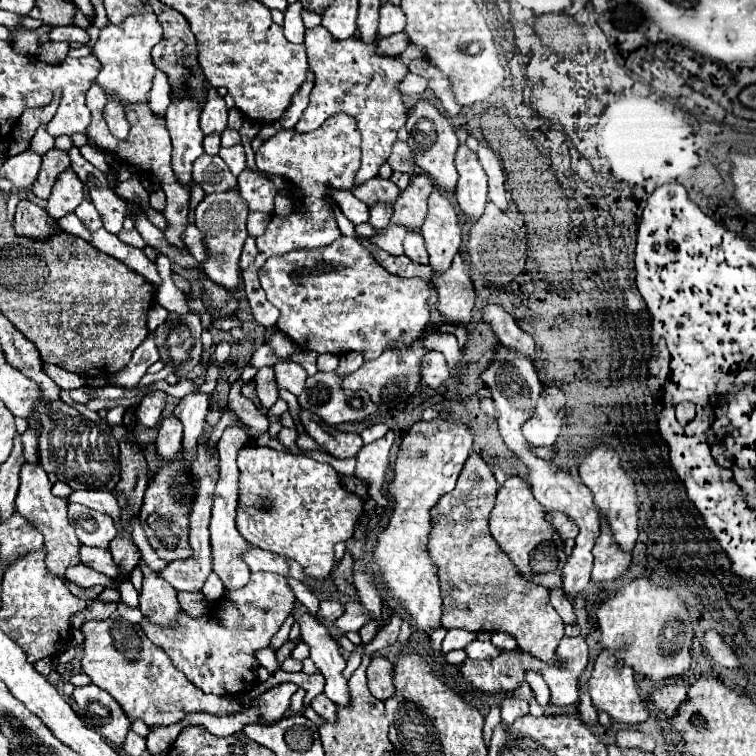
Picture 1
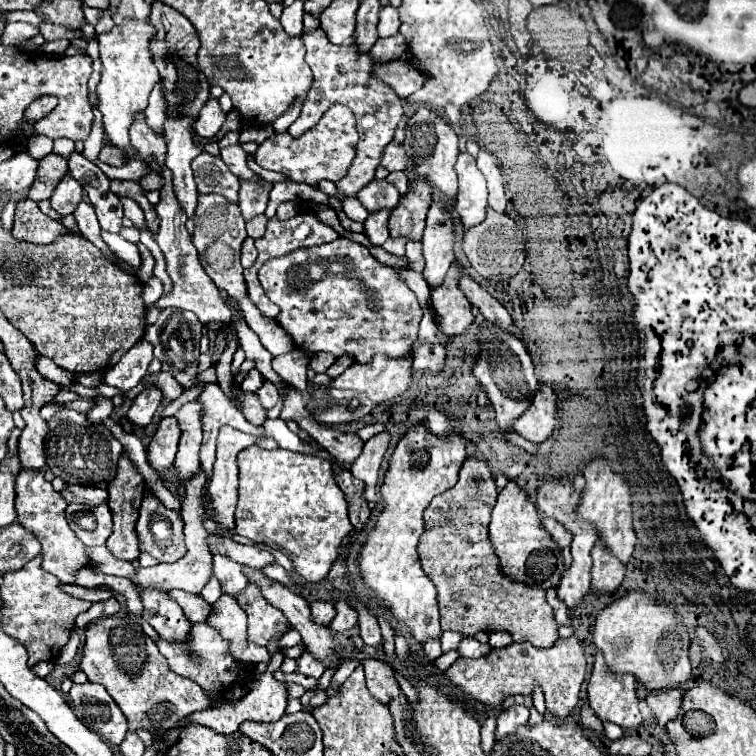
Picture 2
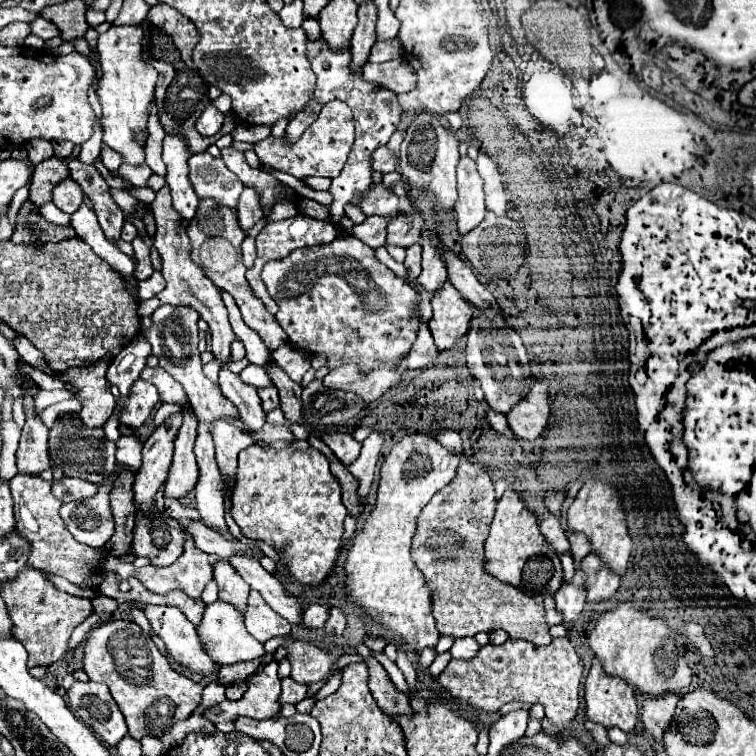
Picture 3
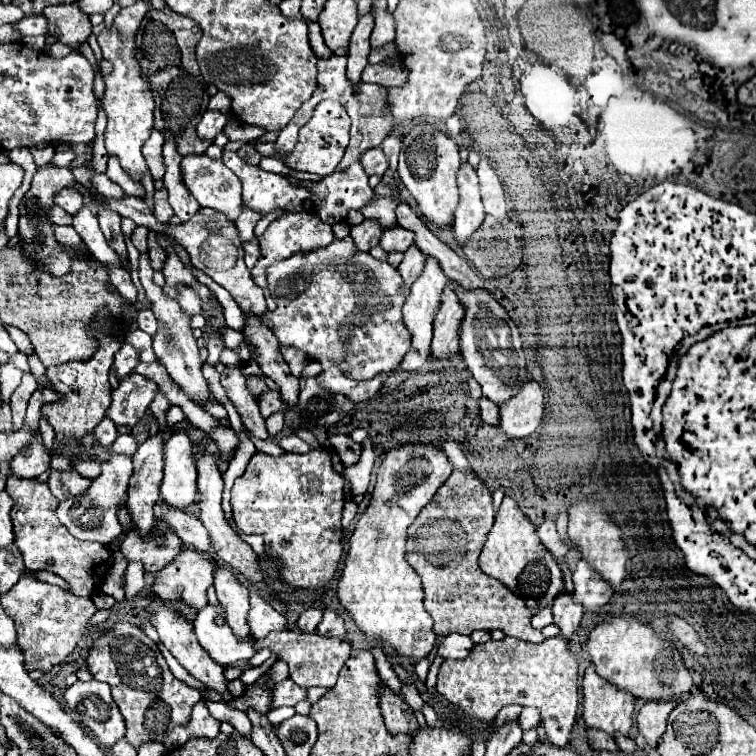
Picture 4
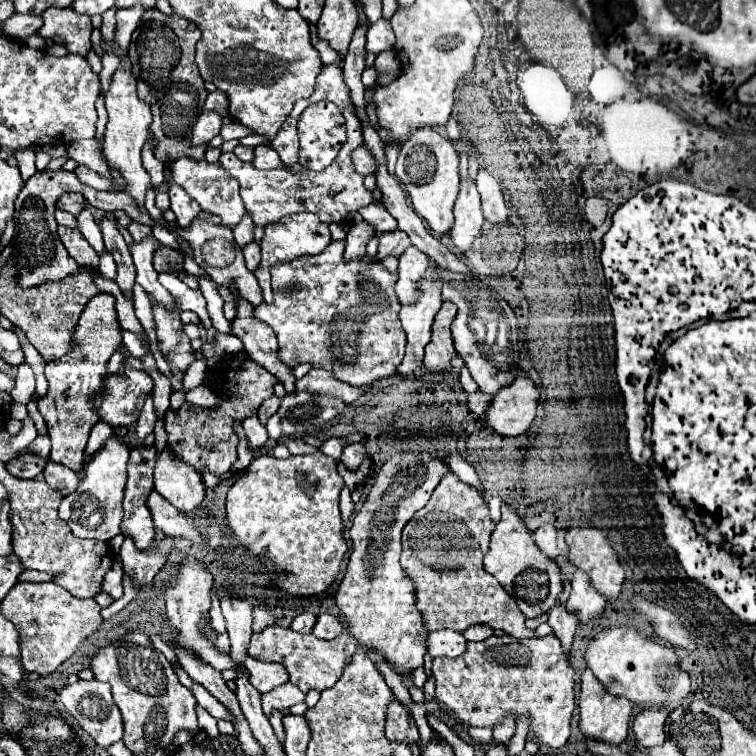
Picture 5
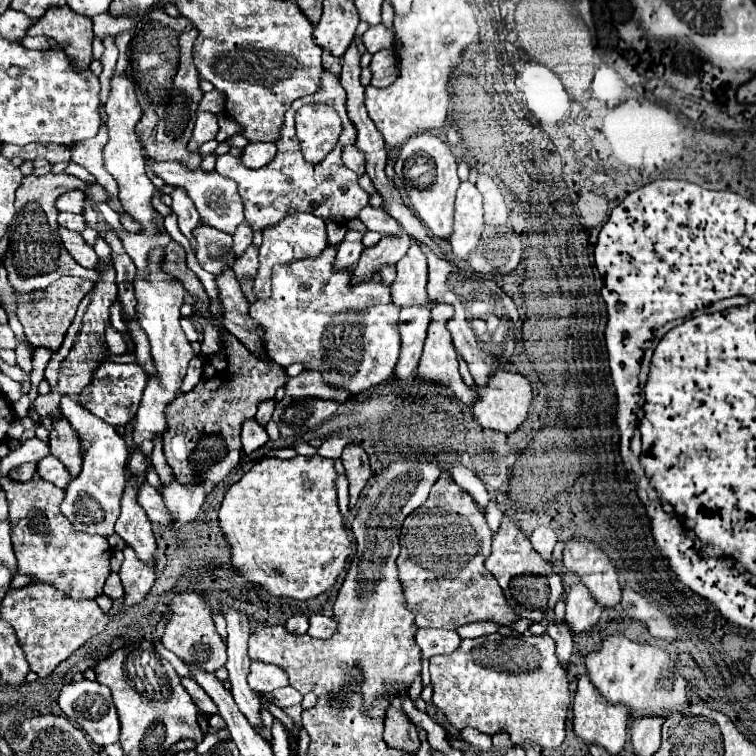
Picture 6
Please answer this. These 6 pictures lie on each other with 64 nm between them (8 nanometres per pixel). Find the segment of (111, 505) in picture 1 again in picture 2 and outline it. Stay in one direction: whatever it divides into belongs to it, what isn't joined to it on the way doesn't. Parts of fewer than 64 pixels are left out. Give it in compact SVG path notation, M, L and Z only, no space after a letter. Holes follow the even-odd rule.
M68 486L62 492L62 496L66 502L78 502L78 504L84 504L88 508L108 504L108 492L94 488L94 486Z

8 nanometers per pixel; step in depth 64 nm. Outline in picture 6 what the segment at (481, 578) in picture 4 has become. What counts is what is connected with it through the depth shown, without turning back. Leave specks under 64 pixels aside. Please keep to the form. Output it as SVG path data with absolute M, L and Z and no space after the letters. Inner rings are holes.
M428 502L412 512L402 526L400 532L400 556L398 556L398 570L400 570L400 582L404 586L404 594L408 598L408 610L416 614L416 626L418 628L446 628L456 630L470 622L496 622L498 626L512 628L520 616L514 612L514 608L506 602L506 596L496 582L496 578L486 572L484 560L488 554L450 554L450 530L448 530L448 514L444 518L444 508L428 508Z

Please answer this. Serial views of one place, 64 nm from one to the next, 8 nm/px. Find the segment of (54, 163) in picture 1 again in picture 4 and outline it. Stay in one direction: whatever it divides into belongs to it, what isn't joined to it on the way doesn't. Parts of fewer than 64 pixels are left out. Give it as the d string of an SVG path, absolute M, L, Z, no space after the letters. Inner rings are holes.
M46 164L42 168L36 170L34 178L32 178L32 188L28 190L28 194L24 196L22 204L20 204L20 248L24 250L24 254L28 254L28 258L32 258L34 262L38 262L40 266L48 268L54 276L64 276L70 270L72 260L68 258L68 254L64 254L60 250L60 244L54 240L54 224L48 220L48 210L54 204L54 194L56 190L64 188L64 186L72 186L72 188L80 188L82 192L86 192L74 178L72 172L68 168L58 168L54 164Z

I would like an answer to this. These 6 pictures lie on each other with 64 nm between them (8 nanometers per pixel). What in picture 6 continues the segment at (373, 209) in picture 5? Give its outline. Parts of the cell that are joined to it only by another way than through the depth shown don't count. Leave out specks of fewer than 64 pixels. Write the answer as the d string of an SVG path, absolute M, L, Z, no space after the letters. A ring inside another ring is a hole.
M366 206L358 218L364 222L364 226L368 230L374 230L374 232L380 232L380 234L400 234L402 228L400 224L384 210L384 208L372 208L372 206Z

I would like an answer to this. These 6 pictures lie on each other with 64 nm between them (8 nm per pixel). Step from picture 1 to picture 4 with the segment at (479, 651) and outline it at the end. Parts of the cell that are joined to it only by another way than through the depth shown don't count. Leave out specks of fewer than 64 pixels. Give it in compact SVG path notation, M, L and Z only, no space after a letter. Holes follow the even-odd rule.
M448 634L438 638L440 650L438 656L442 658L466 658L470 650L474 648L474 642L470 636L460 636L460 634Z

